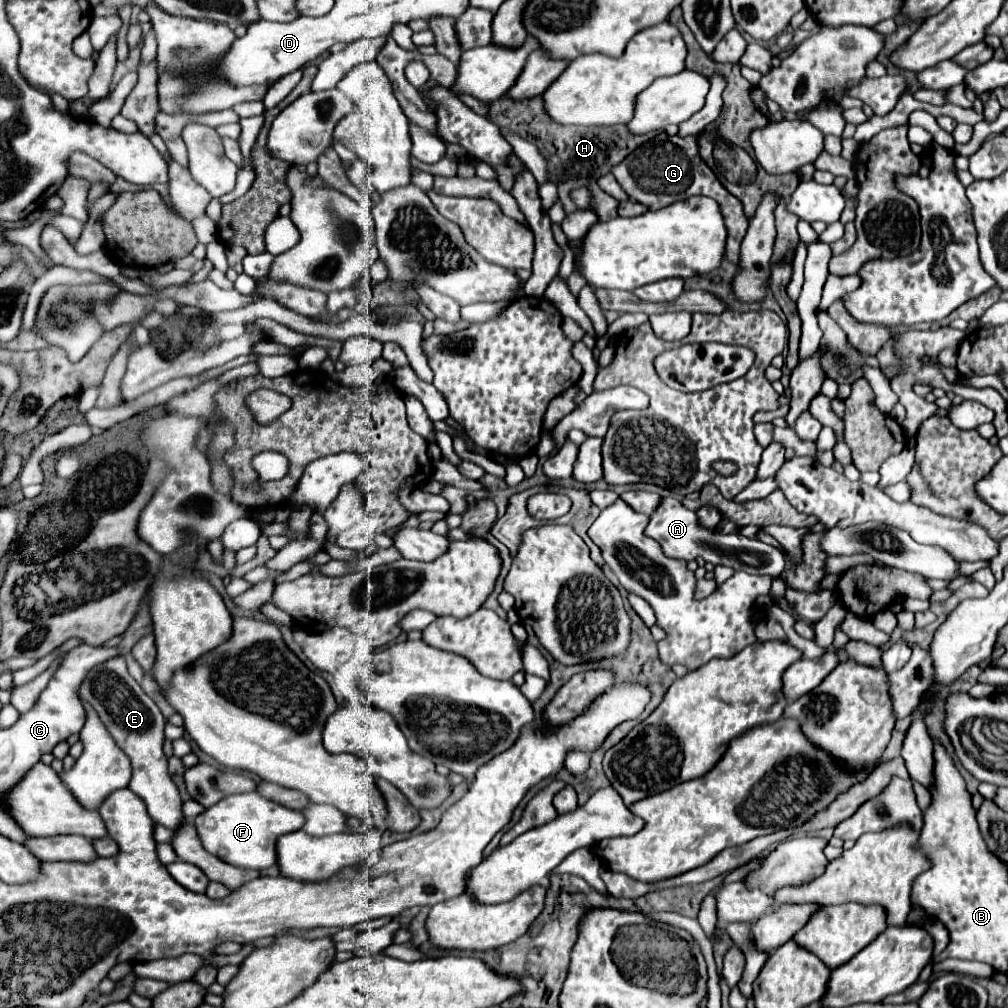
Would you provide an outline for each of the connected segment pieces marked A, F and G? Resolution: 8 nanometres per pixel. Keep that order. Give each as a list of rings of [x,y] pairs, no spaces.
[[[664,498],[660,502],[658,510],[654,510],[654,514],[650,516],[646,534],[660,542],[666,556],[682,558],[686,562],[702,558],[706,562],[730,566],[734,570],[744,570],[748,574],[770,574],[770,576],[778,576],[782,568],[786,568],[786,556],[776,546],[766,546],[764,542],[742,536],[740,532],[720,534],[720,532],[704,530],[698,524],[696,512],[684,508],[676,498]]]
[[[246,792],[222,798],[218,804],[198,814],[194,824],[198,830],[198,838],[202,840],[202,846],[206,846],[210,854],[240,868],[264,870],[276,864],[274,848],[278,836],[302,828],[304,816],[296,810],[284,808],[276,802],[262,798],[258,792]]]
[[[658,132],[654,138],[638,146],[634,154],[626,156],[624,162],[614,166],[612,174],[616,180],[622,184],[624,192],[636,200],[648,206],[648,210],[660,210],[668,202],[678,202],[690,196],[710,196],[720,204],[724,222],[726,222],[726,260],[732,264],[738,264],[738,254],[740,254],[740,244],[742,238],[748,230],[748,218],[742,210],[742,202],[732,196],[716,178],[716,174],[702,162],[698,156],[698,146],[696,146],[696,136],[690,138],[680,138],[680,136],[666,136],[664,132]]]

